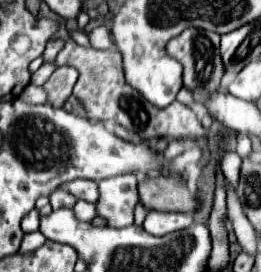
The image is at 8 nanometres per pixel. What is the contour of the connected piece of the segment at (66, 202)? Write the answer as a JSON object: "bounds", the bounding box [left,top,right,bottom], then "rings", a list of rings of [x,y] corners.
{"bounds":[50,190,76,210],"rings":[[[56,190],[52,196],[50,196],[50,204],[52,204],[52,208],[54,210],[58,210],[58,208],[72,208],[74,204],[76,204],[76,198],[72,196],[72,194],[68,194],[66,190]]]}

